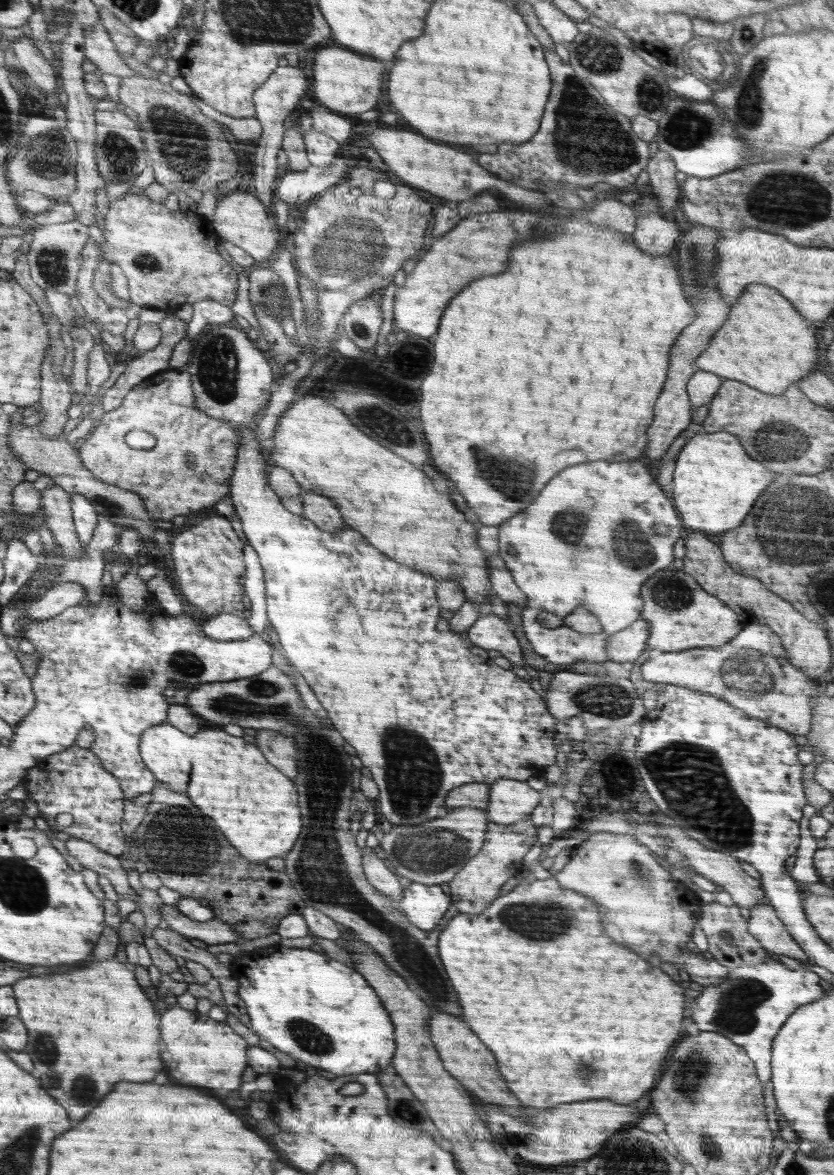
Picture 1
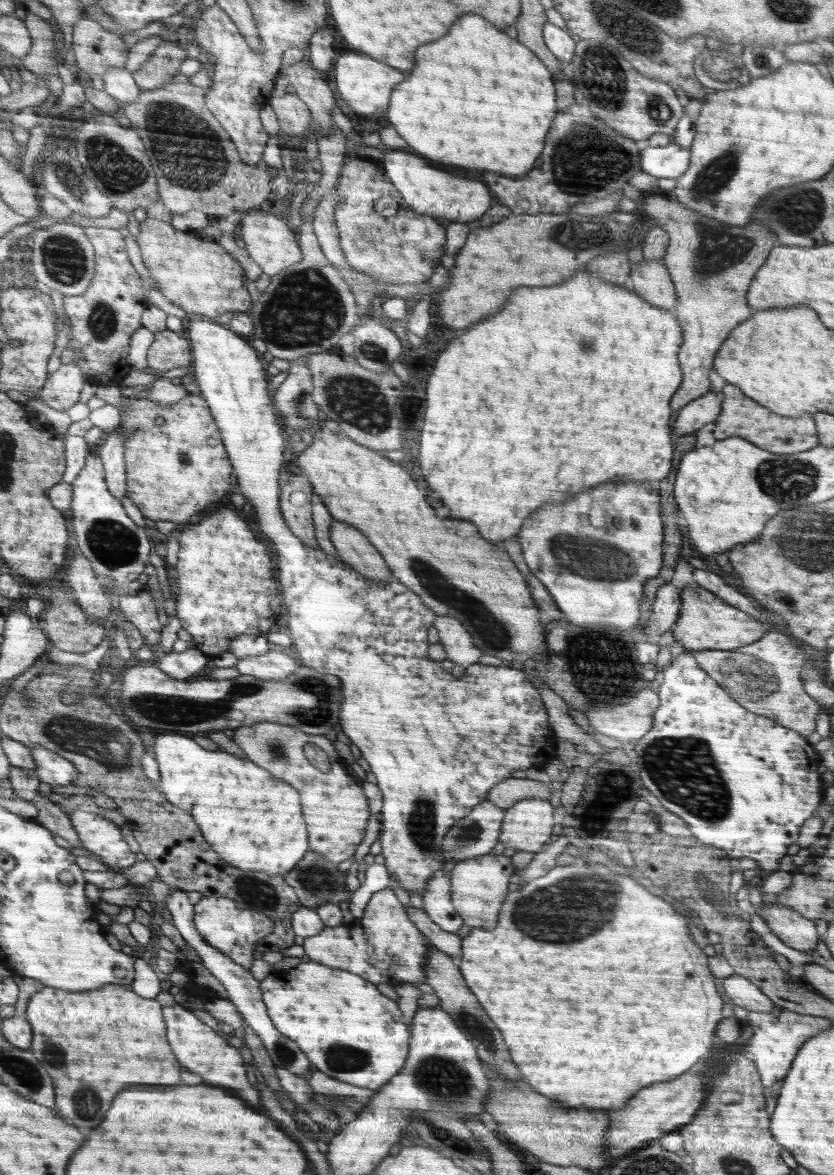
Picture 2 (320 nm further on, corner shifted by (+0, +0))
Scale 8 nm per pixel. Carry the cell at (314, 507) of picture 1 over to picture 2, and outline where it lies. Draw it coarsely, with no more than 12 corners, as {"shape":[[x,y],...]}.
{"shape":[[334,519],[340,558],[376,584],[390,580],[387,561],[356,527]]}

